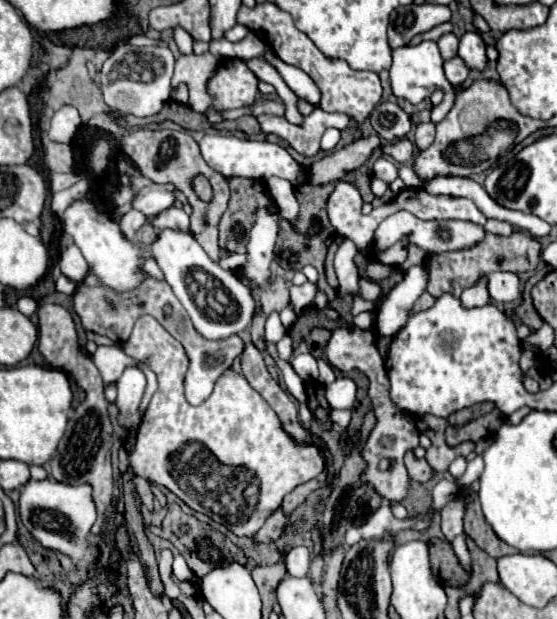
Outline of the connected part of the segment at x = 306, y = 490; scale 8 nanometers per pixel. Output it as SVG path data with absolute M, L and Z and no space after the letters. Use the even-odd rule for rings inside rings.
M310 480L310 482L306 482L306 484L300 484L300 486L296 486L290 494L286 494L284 496L284 500L282 500L282 512L284 514L290 514L290 512L294 512L302 502L304 502L304 498L312 492L312 490L316 490L318 488L318 482L316 480Z

